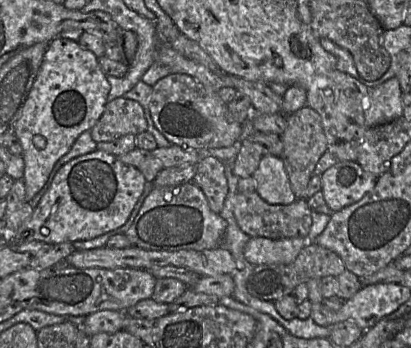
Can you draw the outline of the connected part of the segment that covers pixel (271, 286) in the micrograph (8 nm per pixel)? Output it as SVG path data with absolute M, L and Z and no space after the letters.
M307 242L296 259L290 264L254 266L253 272L247 281L247 291L256 298L274 302L285 295L290 295L296 286L306 283L309 279L321 279L329 275L337 277L345 269L345 264L338 254L315 243Z

